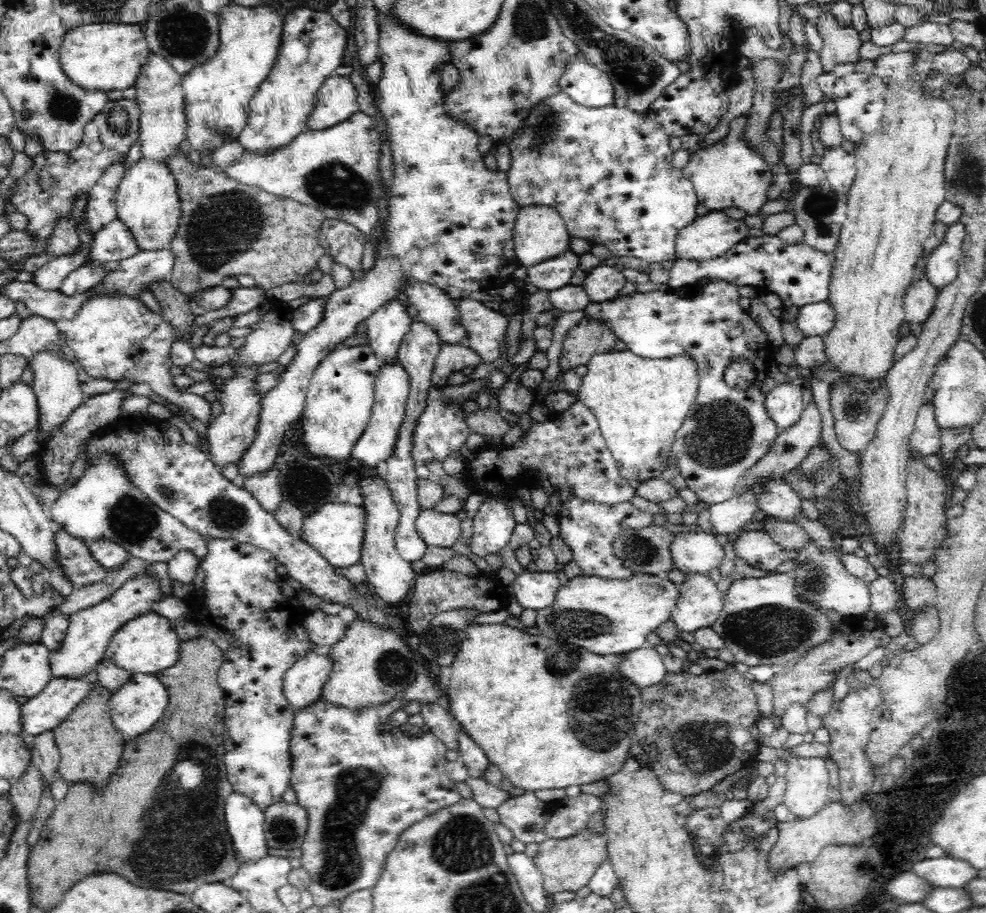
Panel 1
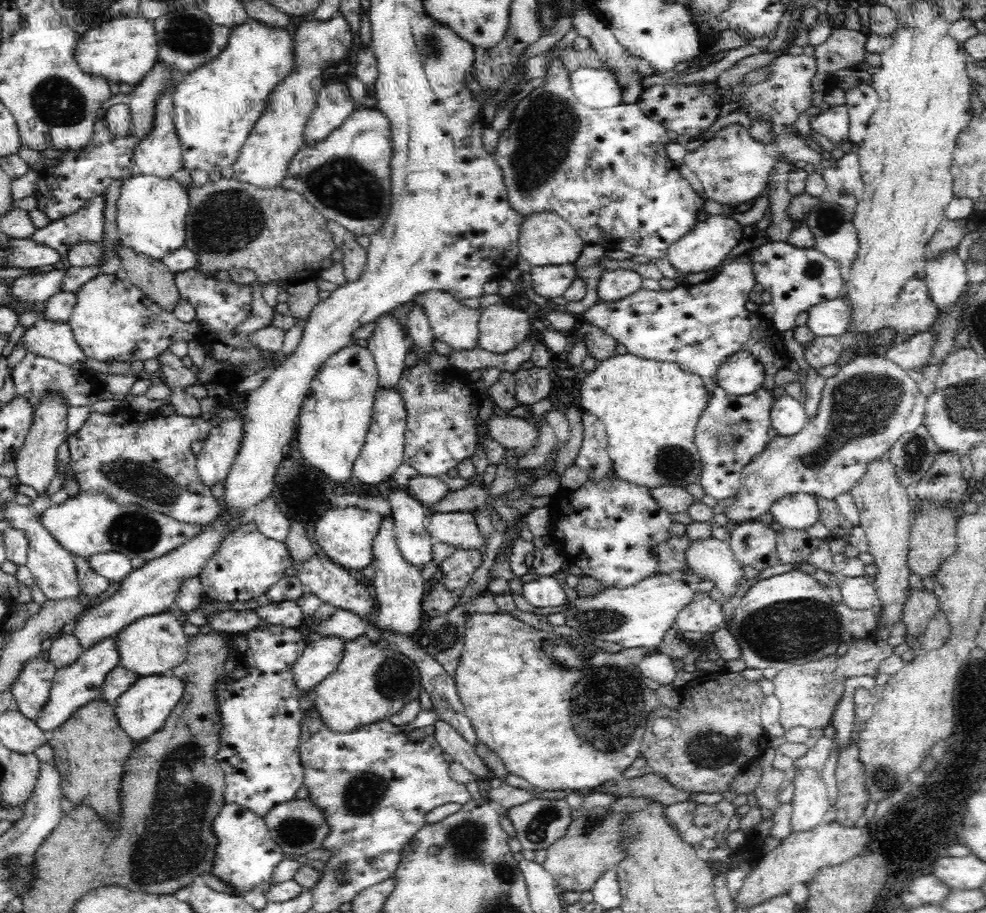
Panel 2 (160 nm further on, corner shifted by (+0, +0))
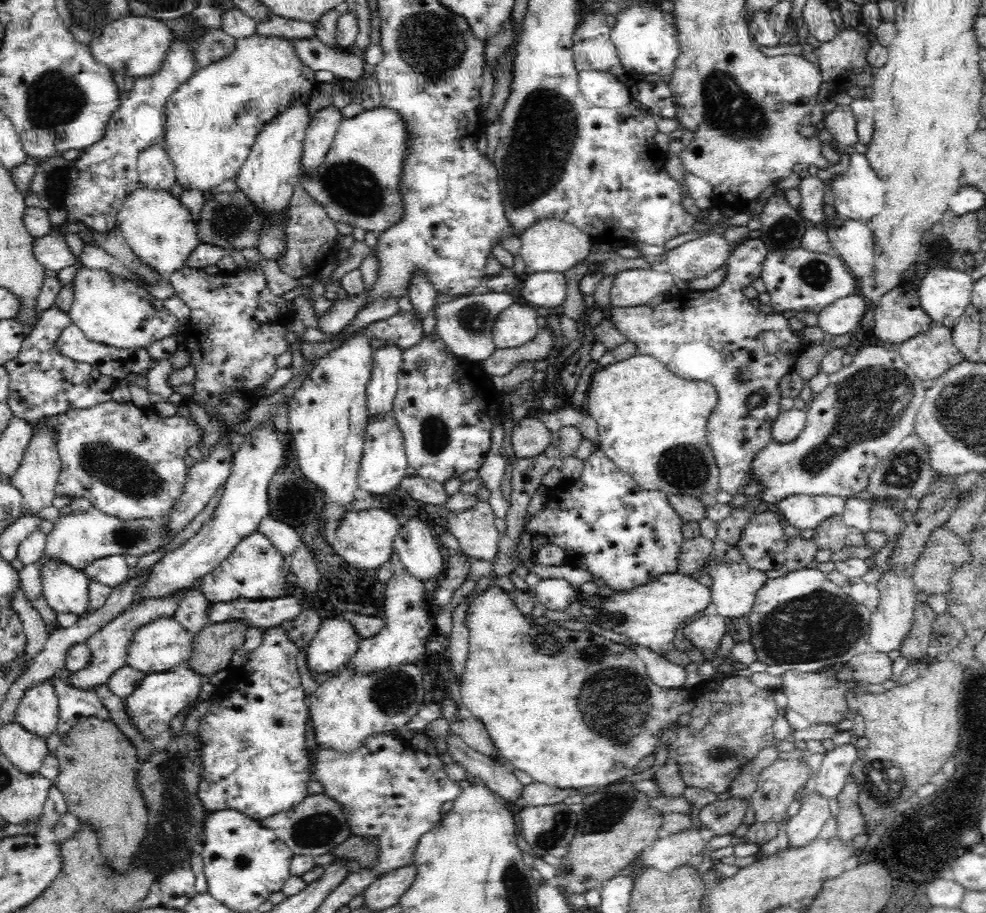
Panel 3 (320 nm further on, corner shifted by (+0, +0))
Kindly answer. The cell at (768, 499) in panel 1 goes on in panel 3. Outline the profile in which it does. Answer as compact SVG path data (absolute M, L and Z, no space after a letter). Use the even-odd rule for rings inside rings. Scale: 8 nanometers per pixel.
M791 494L777 502L785 520L800 530L815 529L823 520L834 514L842 515L846 499L840 496L812 496Z

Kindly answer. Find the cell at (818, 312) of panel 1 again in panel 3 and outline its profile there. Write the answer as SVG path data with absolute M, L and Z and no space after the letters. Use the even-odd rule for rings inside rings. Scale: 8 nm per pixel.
M854 293L835 300L830 303L830 306L826 306L817 316L817 325L826 332L826 335L833 338L854 331L864 318L865 312L864 297Z

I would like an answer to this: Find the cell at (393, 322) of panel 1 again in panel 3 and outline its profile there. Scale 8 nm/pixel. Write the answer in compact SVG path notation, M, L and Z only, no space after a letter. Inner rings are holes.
M387 343L374 352L371 377L366 387L367 412L370 417L393 410L398 373L403 363L402 353L400 347Z

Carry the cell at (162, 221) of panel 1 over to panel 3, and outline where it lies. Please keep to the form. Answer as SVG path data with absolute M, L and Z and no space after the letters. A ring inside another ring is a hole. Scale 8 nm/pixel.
M140 184L139 190L130 194L120 207L116 219L116 228L123 234L125 241L131 246L133 253L153 271L160 274L172 274L176 270L180 270L186 264L188 256L200 244L198 239L198 229L196 222L190 215L190 210L182 204L180 198L173 196L170 191L150 190Z

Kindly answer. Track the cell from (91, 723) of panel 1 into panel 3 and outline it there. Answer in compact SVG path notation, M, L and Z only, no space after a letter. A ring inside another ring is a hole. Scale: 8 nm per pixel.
M88 716L61 736L61 742L56 753L59 762L59 773L54 778L53 785L58 787L68 803L68 810L74 815L80 825L90 825L99 838L99 849L107 865L116 872L126 872L132 868L132 862L148 834L148 807L142 797L140 787L136 784L136 772L140 766L136 756L136 747L130 739L108 720Z

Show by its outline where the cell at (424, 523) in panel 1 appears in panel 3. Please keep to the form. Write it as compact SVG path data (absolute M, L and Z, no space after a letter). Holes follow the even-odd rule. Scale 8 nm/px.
M480 500L470 510L449 515L446 531L458 540L459 549L468 557L494 563L501 538L494 518L489 501Z

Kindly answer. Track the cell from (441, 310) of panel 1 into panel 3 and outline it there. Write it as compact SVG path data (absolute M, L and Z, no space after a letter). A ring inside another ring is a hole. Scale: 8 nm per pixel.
M488 292L485 294L470 294L470 296L456 297L452 301L440 303L435 311L435 331L446 346L459 357L469 362L481 363L488 356L494 354L493 329L498 314L511 304L516 298L511 293Z

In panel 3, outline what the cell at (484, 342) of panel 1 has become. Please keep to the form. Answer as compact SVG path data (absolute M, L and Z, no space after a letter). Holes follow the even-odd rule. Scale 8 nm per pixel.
M514 303L505 308L492 326L496 348L514 348L531 342L541 330L536 318L538 314L530 305Z

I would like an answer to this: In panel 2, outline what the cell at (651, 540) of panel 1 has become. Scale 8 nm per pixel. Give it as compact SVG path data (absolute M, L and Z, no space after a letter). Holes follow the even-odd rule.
M686 535L671 536L669 540L655 547L655 556L659 561L660 573L679 576L689 571L687 551L692 544L693 540Z

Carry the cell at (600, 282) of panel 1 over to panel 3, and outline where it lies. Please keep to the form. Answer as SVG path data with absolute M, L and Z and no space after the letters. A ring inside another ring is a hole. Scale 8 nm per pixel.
M665 268L620 271L612 282L609 306L642 306L658 294L669 296L670 288L675 285L672 276Z

